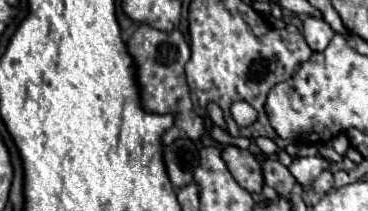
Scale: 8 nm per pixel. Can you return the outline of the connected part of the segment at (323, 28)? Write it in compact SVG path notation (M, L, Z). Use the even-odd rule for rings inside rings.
M307 17L303 21L303 35L305 35L305 41L311 47L311 51L323 51L329 45L329 41L333 39L335 31L323 19Z

